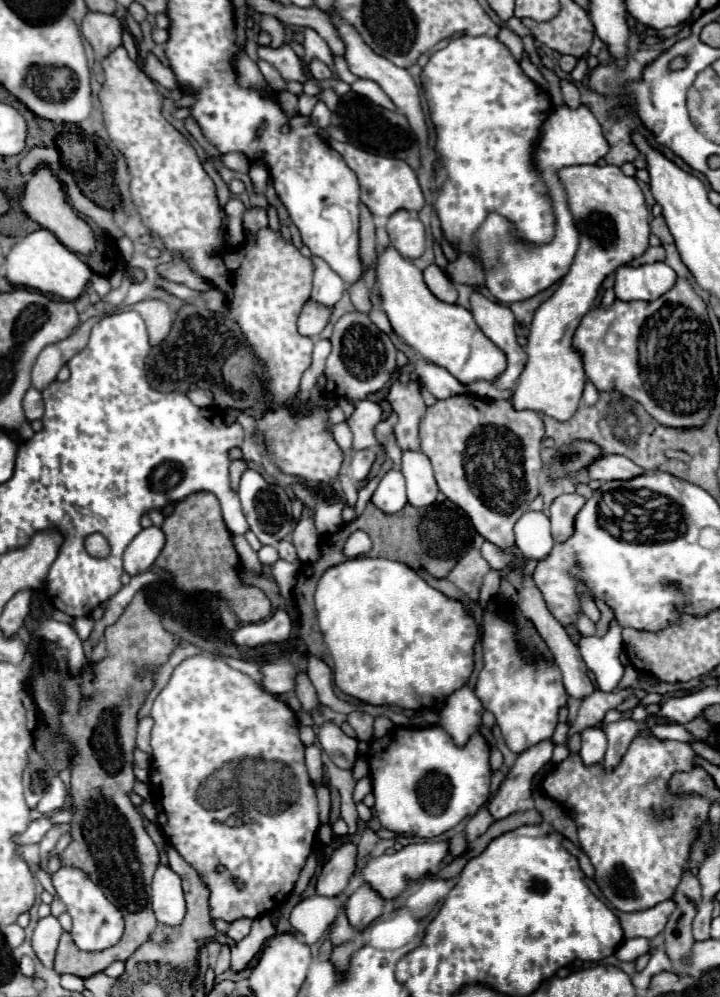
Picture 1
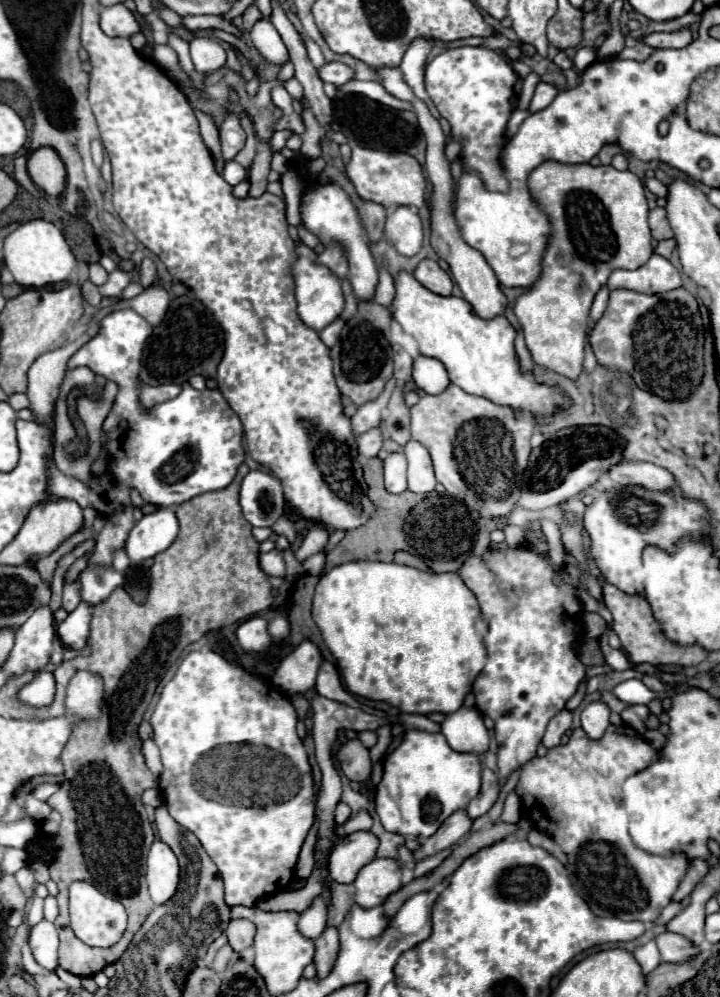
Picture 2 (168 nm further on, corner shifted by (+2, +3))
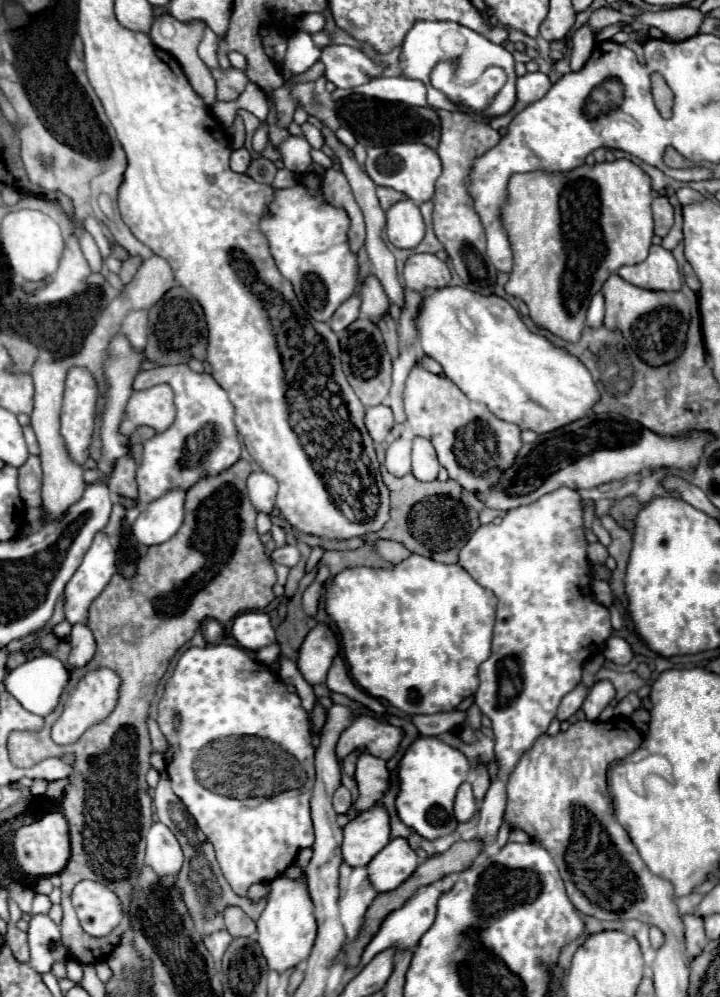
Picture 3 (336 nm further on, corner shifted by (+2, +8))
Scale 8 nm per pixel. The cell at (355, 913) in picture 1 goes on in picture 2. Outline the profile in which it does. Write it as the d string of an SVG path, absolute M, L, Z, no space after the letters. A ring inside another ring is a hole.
M376 857L364 865L354 879L356 885L356 905L376 907L382 905L388 895L402 887L402 865L398 859Z

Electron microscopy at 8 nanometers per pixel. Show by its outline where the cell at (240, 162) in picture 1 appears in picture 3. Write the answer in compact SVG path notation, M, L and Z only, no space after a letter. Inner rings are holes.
M394 144L388 148L370 146L366 156L366 174L374 180L378 186L386 186L392 190L402 192L406 198L414 200L416 204L422 204L434 196L434 182L440 176L440 158L436 152L424 144Z

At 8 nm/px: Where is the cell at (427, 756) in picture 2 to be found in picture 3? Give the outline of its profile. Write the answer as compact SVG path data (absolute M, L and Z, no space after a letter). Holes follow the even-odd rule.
M418 736L398 764L398 796L396 796L396 812L400 820L418 832L426 840L434 840L454 832L456 820L452 816L452 804L456 790L466 782L470 774L468 758L448 746L446 742L430 736Z

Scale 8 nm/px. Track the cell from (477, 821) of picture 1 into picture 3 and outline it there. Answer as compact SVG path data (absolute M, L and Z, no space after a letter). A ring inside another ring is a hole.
M480 764L480 766L474 768L470 784L472 784L472 790L474 790L474 798L480 802L486 796L488 788L490 788L490 774L488 774L488 770L486 770L484 764Z

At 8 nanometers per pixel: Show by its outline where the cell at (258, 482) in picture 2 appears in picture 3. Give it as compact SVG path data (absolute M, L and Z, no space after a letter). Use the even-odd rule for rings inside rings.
M252 472L248 476L246 486L248 486L248 498L256 508L256 512L270 514L278 494L278 482L274 480L274 476L266 472Z

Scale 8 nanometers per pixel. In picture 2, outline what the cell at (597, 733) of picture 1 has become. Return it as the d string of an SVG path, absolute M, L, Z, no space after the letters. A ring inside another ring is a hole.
M592 701L586 705L582 711L582 729L588 733L592 739L600 739L610 725L610 709L602 701Z

